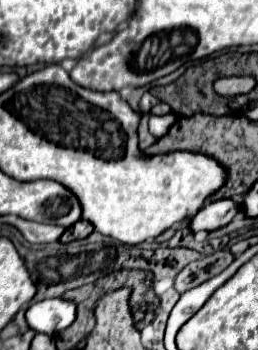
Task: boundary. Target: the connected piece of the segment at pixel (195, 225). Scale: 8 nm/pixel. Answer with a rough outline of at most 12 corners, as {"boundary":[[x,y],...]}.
{"boundary":[[231,199],[213,201],[191,217],[191,233],[227,225],[239,205]]}

